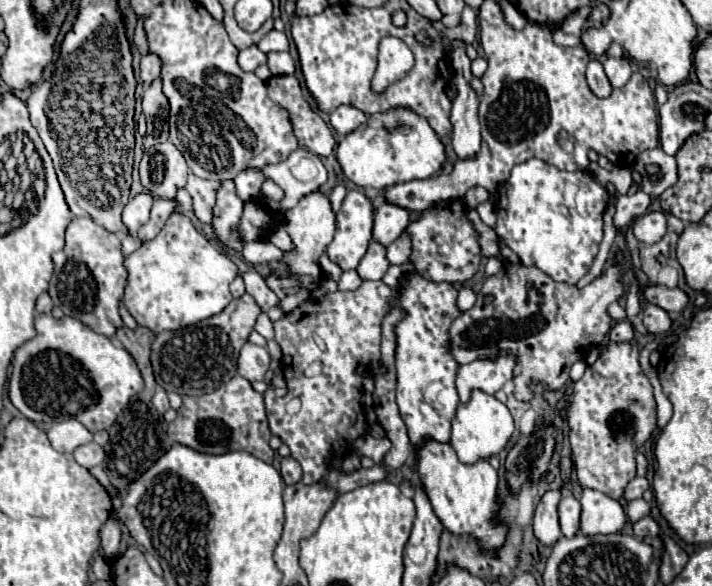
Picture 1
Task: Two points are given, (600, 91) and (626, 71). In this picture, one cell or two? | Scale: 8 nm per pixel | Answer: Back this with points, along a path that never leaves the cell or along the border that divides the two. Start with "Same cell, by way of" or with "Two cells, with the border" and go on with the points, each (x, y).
Two cells, with the border (602, 58), (604, 70), (606, 71), (606, 76), (608, 77), (608, 80), (610, 81), (610, 84), (612, 85), (613, 89)

